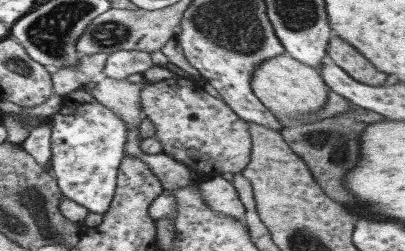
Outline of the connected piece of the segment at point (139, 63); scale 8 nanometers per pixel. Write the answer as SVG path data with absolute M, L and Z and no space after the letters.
M122 50L108 55L103 72L107 78L127 79L133 74L145 73L156 66L150 54L138 50Z

